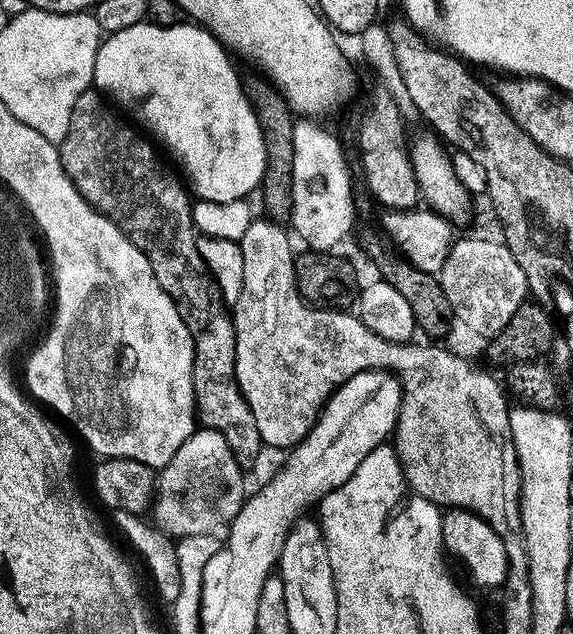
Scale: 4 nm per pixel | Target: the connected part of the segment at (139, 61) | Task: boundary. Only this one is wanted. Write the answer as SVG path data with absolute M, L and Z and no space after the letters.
M151 21L107 36L101 42L96 62L95 90L107 96L113 104L121 103L130 114L137 115L172 150L195 198L206 203L239 203L247 200L252 197L248 195L261 190L266 173L266 137L262 137L257 108L252 107L248 100L232 62L233 56L224 44L218 42L212 32L204 30L203 26L158 27Z

